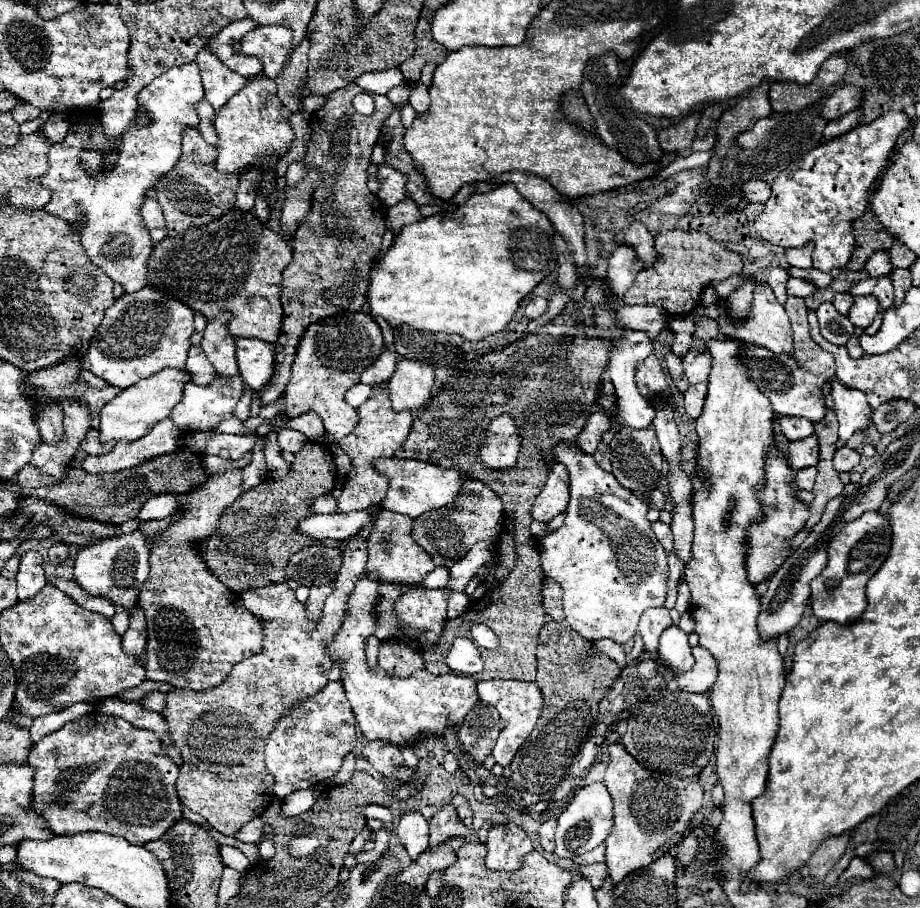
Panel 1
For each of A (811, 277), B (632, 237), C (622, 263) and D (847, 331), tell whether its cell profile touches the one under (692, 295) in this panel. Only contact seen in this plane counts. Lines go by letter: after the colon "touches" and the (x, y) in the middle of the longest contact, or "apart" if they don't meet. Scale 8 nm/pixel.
A: apart
B: touches (654, 244)
C: touches (633, 282)
D: apart

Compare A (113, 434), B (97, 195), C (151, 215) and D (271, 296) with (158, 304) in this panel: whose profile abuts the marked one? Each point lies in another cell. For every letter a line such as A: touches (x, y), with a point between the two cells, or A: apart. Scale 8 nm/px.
A: touches (152, 374)
B: touches (136, 290)
C: apart
D: touches (172, 295)

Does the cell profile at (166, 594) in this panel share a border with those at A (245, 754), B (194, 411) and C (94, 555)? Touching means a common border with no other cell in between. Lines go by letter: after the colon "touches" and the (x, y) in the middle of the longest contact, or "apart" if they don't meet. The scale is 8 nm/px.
A: touches (238, 662)
B: apart
C: touches (146, 578)

